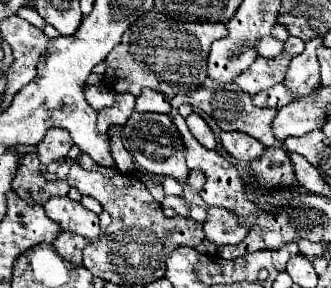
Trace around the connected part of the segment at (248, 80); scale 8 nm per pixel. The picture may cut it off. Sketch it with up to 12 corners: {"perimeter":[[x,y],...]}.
{"perimeter":[[290,36],[276,58],[254,60],[234,82],[250,96],[284,80],[305,42]]}

